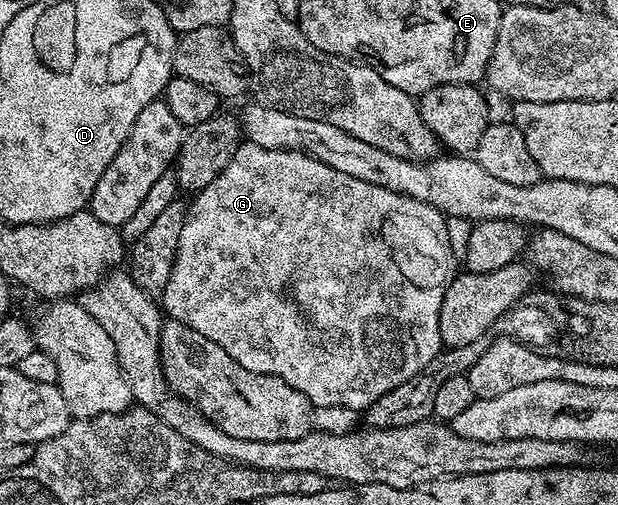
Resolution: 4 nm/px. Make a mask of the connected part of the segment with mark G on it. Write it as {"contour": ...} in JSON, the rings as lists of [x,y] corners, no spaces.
{"contour":[[[250,142],[240,143],[239,148],[231,154],[231,161],[222,167],[221,173],[213,182],[209,182],[202,190],[194,193],[190,200],[187,216],[183,219],[179,241],[177,242],[177,254],[173,262],[173,270],[169,274],[169,280],[161,297],[161,308],[170,319],[188,324],[193,330],[197,330],[197,334],[209,338],[209,342],[217,342],[217,346],[221,346],[221,350],[225,350],[225,354],[229,354],[229,358],[233,358],[233,362],[245,366],[245,370],[253,370],[257,374],[269,374],[289,382],[289,386],[293,386],[293,390],[301,390],[301,394],[305,394],[307,401],[316,408],[321,406],[345,406],[356,410],[366,410],[373,402],[377,402],[377,398],[381,398],[381,394],[389,394],[389,390],[393,390],[393,386],[401,386],[401,382],[409,382],[409,378],[413,378],[413,374],[425,370],[425,366],[429,366],[429,362],[433,362],[433,358],[443,348],[443,339],[439,330],[441,302],[445,298],[445,290],[457,275],[457,261],[453,254],[453,246],[449,246],[447,216],[434,208],[433,205],[427,205],[423,201],[418,201],[417,198],[406,196],[403,193],[395,193],[393,190],[386,189],[385,186],[358,181],[357,178],[339,173],[332,166],[327,166],[325,162],[318,161],[317,158],[307,156],[303,152],[293,152],[289,149],[269,150]]]}

